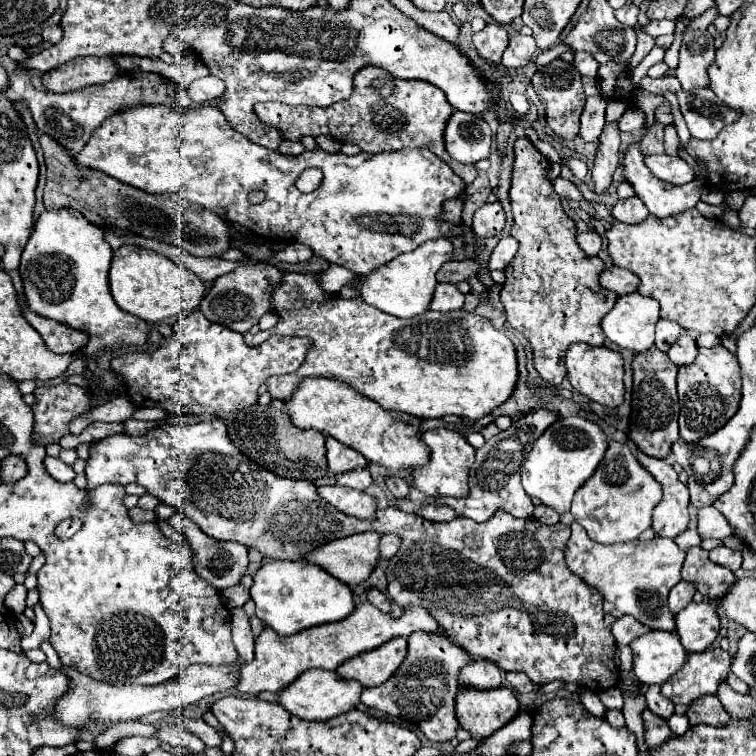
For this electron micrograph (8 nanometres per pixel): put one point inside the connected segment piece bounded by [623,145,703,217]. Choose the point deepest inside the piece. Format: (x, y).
(662, 200)

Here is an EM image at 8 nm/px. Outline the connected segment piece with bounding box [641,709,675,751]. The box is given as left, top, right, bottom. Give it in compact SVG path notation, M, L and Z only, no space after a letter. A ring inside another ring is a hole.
M643 711L643 727L645 727L645 745L647 749L657 749L661 743L665 743L667 739L675 737L673 731L667 727L667 721L659 719L657 715L651 715L651 711Z

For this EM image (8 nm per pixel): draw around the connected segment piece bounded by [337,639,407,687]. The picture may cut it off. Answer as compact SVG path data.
M393 639L387 645L379 647L379 651L367 651L367 655L359 655L359 659L349 659L339 665L337 673L343 679L355 679L363 687L383 685L403 663L407 655L407 639Z

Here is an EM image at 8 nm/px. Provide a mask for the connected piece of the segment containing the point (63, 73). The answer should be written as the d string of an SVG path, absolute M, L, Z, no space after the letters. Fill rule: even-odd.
M77 57L63 67L45 73L43 83L47 93L63 93L111 81L115 75L119 75L119 69L109 57Z

